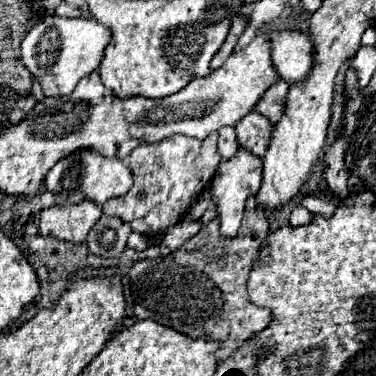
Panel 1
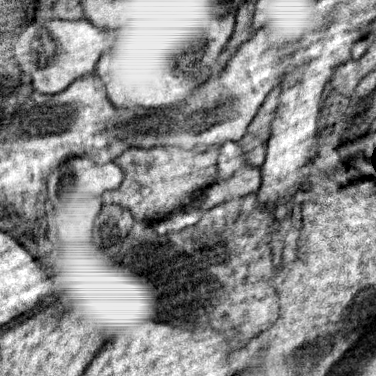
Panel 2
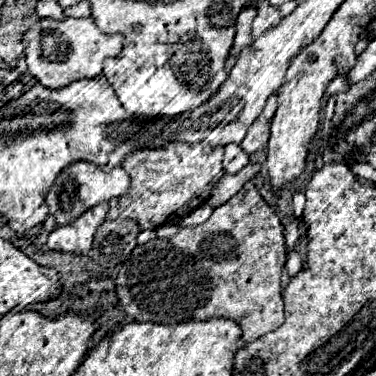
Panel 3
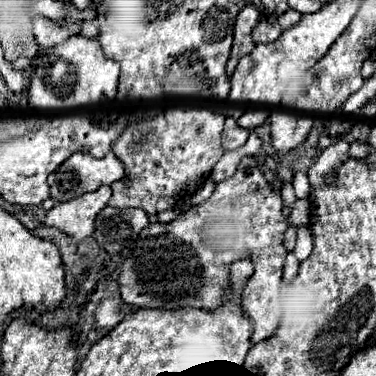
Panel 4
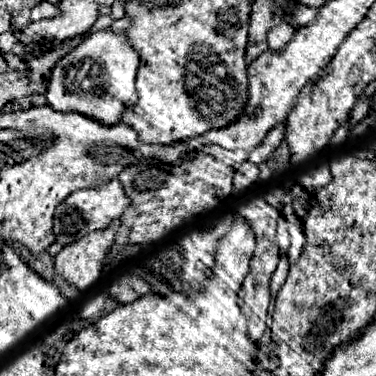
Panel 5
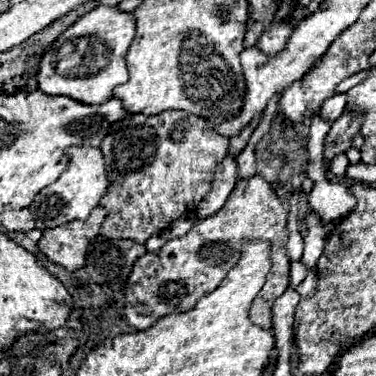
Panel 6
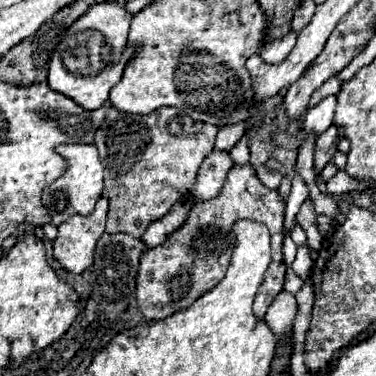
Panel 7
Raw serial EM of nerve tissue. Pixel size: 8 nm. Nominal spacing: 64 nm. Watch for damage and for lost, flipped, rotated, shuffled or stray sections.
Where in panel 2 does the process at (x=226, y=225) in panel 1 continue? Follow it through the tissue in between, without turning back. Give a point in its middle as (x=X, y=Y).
(x=247, y=181)

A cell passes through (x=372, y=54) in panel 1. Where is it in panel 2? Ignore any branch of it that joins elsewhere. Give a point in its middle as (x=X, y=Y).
(x=344, y=80)

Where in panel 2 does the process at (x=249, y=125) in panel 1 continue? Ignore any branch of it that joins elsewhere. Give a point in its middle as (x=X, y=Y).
(x=255, y=151)

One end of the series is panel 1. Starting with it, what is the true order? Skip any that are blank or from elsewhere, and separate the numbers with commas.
1, 2, 3, 4, 5, 6, 7

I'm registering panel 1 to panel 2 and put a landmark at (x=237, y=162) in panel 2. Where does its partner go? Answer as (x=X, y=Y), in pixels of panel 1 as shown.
(x=239, y=149)

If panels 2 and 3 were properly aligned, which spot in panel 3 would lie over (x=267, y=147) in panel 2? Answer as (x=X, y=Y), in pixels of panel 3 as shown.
(x=267, y=149)

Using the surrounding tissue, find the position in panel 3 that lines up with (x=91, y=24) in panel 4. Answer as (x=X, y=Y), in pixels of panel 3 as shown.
(x=96, y=2)

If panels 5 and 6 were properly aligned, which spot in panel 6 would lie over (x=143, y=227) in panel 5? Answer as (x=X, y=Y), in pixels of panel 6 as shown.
(x=129, y=216)

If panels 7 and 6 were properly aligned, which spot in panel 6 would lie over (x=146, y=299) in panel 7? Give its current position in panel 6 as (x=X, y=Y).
(x=140, y=304)

